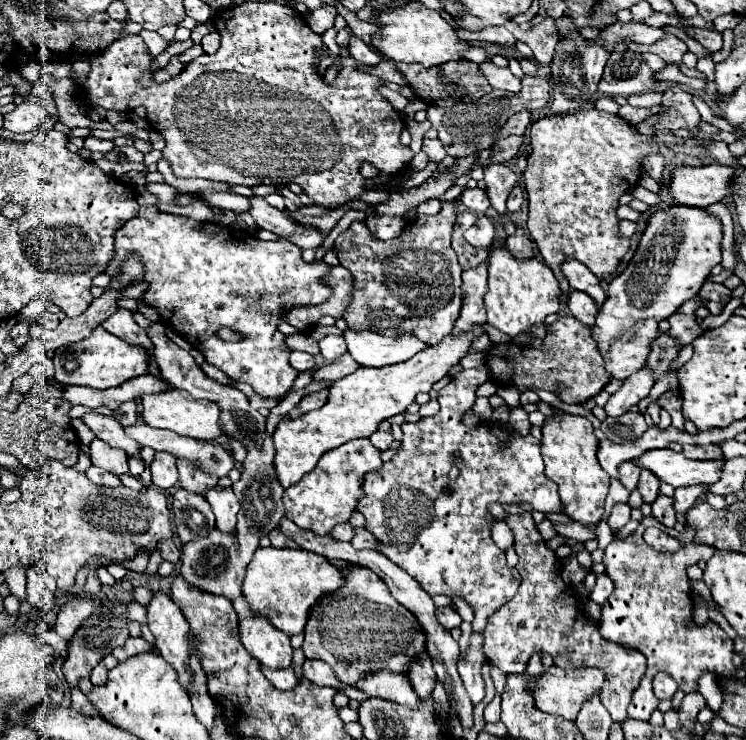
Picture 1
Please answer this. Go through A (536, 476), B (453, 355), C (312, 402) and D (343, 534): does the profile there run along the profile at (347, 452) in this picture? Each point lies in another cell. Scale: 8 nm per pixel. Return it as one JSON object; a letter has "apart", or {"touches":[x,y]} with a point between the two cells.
{"A":{"touches":[361,483]},"B":{"touches":[321,456]},"C":"apart","D":{"touches":[335,525]}}

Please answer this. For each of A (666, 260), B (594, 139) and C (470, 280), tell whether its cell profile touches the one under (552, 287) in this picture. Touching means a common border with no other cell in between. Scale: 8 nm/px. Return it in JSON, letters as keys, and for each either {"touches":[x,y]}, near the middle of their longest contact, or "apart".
{"A":"apart","B":{"touches":[553,274]},"C":{"touches":[485,292]}}

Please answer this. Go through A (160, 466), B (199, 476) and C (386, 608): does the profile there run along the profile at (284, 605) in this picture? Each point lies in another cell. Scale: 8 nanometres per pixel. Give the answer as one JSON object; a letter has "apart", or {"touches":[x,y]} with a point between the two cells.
{"A":"apart","B":"apart","C":{"touches":[319,598]}}

